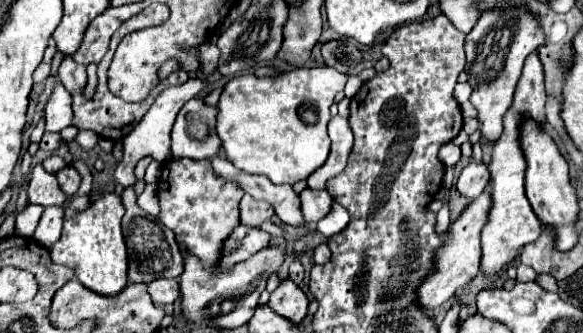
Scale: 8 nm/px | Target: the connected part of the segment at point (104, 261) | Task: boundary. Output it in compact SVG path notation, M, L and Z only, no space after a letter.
M105 192L91 202L91 206L71 220L63 222L61 238L49 248L55 264L73 268L77 280L101 296L117 296L127 284L127 248L121 232L121 218L125 214L123 202L115 192Z

